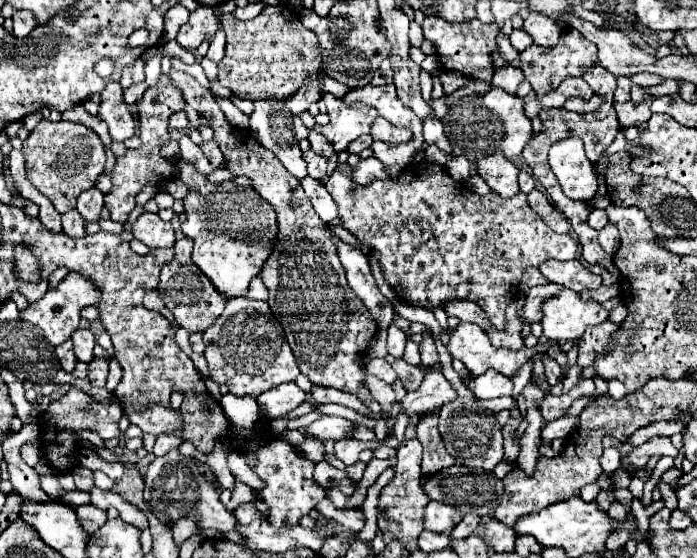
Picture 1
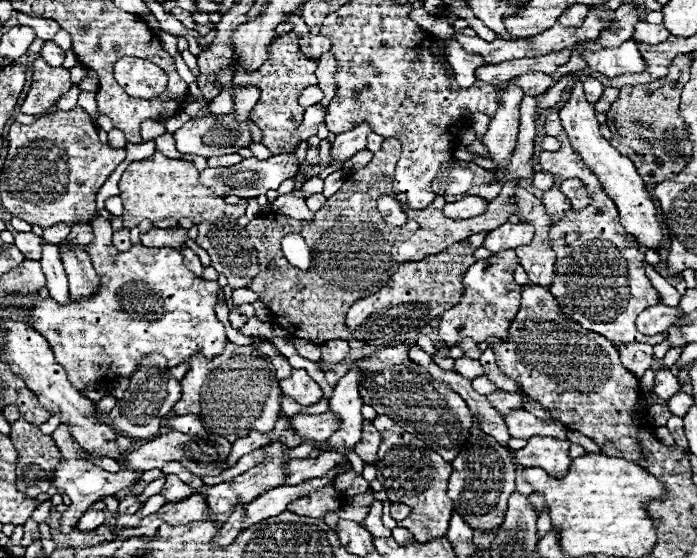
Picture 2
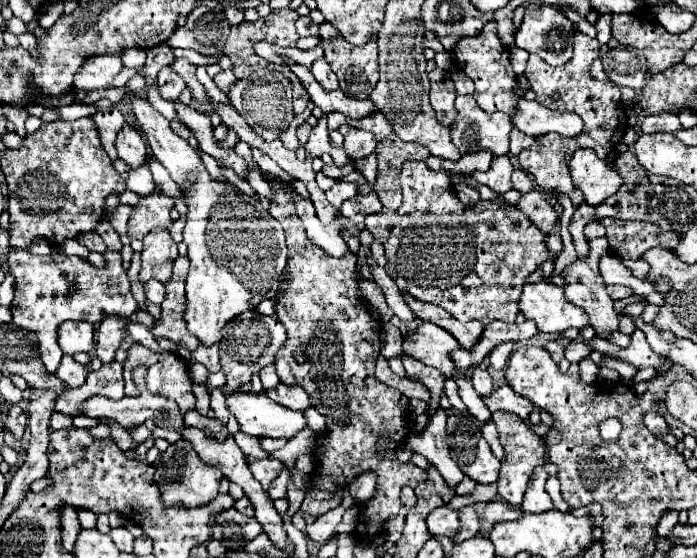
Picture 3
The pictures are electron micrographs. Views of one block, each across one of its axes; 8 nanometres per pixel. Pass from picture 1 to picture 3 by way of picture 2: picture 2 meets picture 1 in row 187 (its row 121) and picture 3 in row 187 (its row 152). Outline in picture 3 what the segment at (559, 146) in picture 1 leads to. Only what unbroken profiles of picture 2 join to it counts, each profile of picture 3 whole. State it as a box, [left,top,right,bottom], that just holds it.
[570,148,624,206]

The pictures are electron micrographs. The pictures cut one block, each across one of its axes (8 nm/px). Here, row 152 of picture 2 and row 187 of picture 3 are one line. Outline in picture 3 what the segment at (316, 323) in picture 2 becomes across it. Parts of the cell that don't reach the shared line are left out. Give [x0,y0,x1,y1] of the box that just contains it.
[374,134,430,210]

